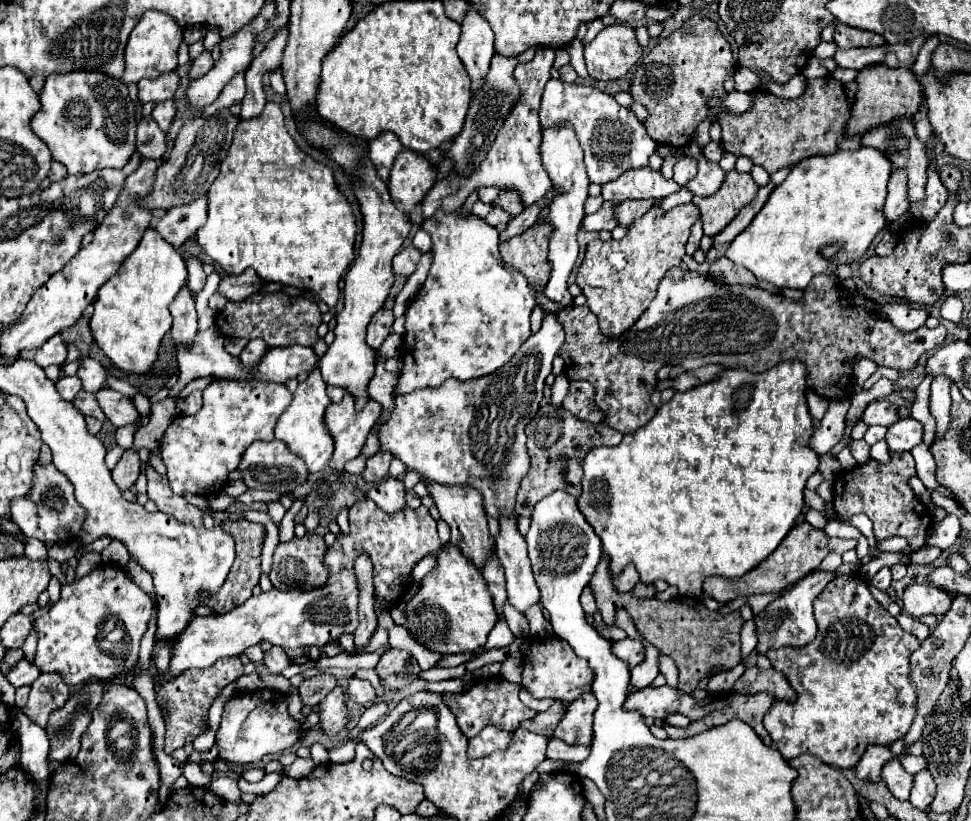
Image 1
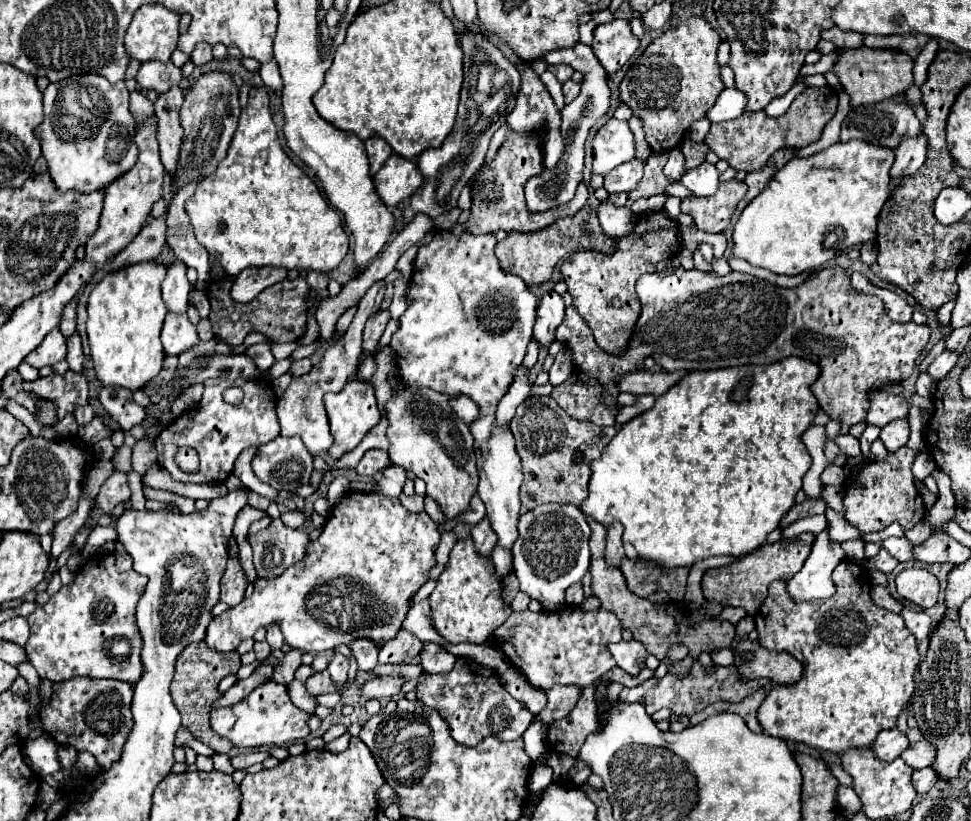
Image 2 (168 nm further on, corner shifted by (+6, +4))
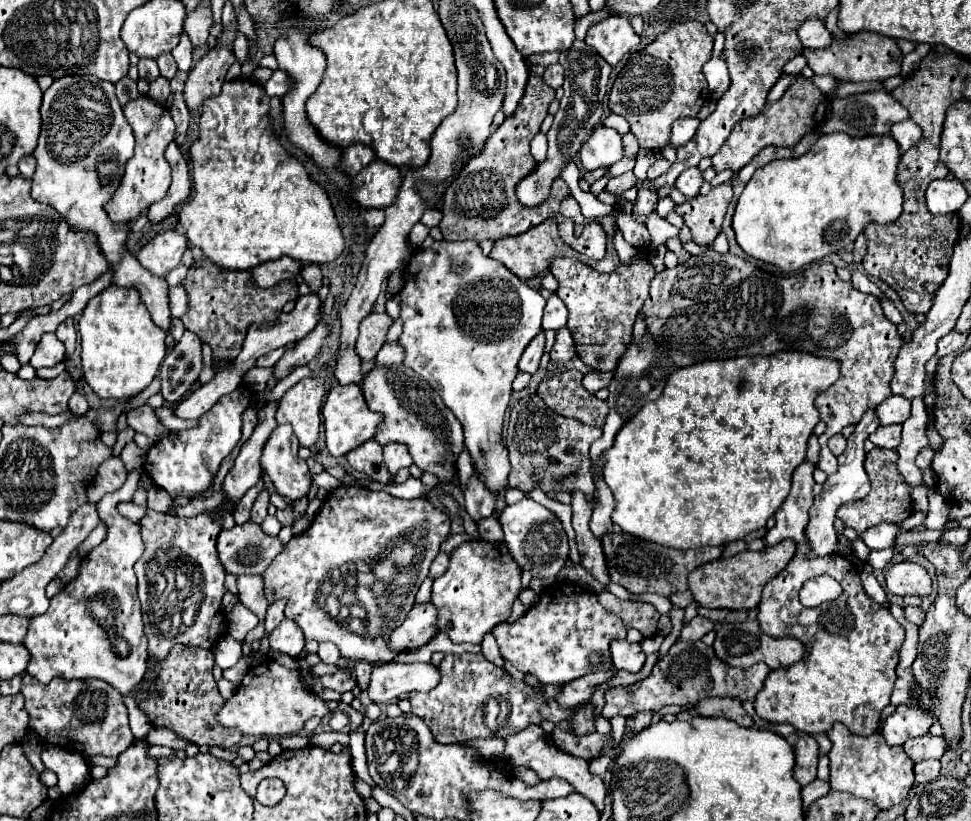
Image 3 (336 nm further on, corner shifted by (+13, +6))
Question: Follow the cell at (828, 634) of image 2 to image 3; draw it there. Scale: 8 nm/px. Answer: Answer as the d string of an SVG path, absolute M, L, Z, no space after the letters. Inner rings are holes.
M807 460L795 470L791 494L775 514L775 526L763 538L767 546L791 538L797 544L797 552L787 568L765 586L757 614L757 620L767 634L795 636L807 644L807 654L789 668L771 670L753 704L759 718L775 724L791 724L801 734L817 736L827 732L835 722L843 722L851 732L869 736L877 732L881 712L889 704L897 680L895 666L899 662L899 648L905 630L889 610L881 608L881 604L865 594L859 572L851 560L839 554L811 556L805 526L815 486L813 470L815 466ZM821 574L835 578L843 586L843 594L837 602L819 608L805 608L799 602L799 588L809 578ZM801 622L807 622L807 626Z

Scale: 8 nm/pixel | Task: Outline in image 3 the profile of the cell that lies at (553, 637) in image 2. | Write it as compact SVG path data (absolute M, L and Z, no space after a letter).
M559 580L545 588L537 602L515 622L499 624L493 630L501 656L517 670L537 676L541 684L567 684L589 672L611 670L613 660L609 644L625 638L627 626L605 610L593 592Z

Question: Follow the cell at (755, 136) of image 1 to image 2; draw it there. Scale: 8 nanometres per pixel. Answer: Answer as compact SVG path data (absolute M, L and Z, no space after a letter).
M830 86L806 88L802 94L796 96L796 100L792 102L792 106L788 108L786 114L782 114L778 118L772 118L764 110L744 112L736 120L712 124L712 128L710 128L710 132L708 132L704 142L722 160L728 160L728 164L732 168L754 172L754 170L764 168L766 162L770 160L770 156L776 150L784 148L784 146L804 148L808 144L816 142L820 138L826 122L834 116L836 102L838 102L838 96L836 96L836 92Z

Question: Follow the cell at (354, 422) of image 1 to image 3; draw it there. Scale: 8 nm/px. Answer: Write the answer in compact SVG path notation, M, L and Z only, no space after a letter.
M337 384L331 388L323 408L323 418L325 418L325 442L331 456L345 456L363 442L371 440L377 432L377 426L383 422L383 414L371 412L367 408L367 402L363 400L363 392L355 384L349 386Z

